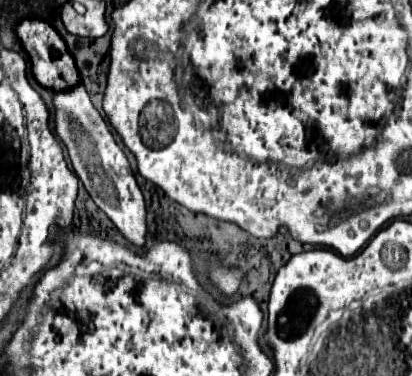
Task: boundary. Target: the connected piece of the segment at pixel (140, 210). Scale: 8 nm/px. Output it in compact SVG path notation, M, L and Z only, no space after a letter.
M82 85L52 93L54 107L56 107L56 135L66 145L74 173L94 199L94 203L108 215L108 219L116 225L116 229L136 247L144 247L146 243L146 203L142 197L142 191L134 179L134 173L130 169L130 163L110 133L109 125L106 125L104 117L96 111L92 105L86 89Z

